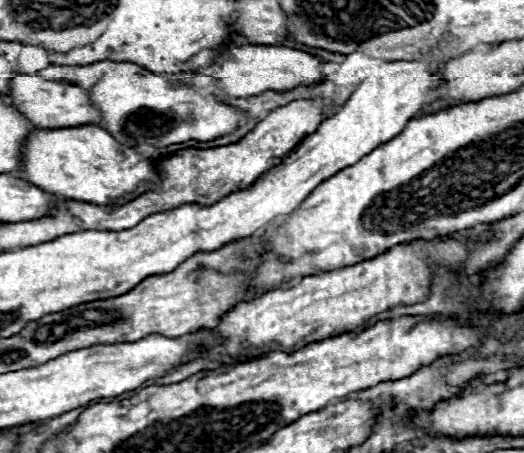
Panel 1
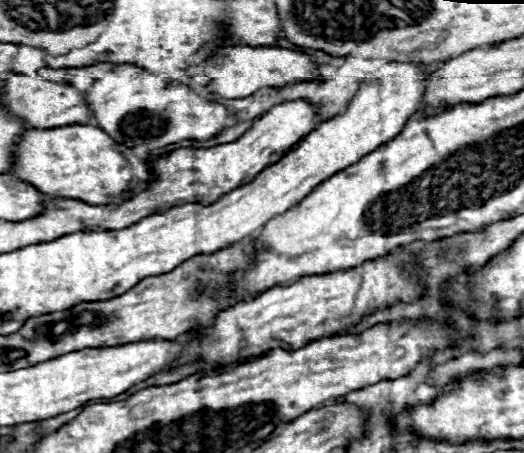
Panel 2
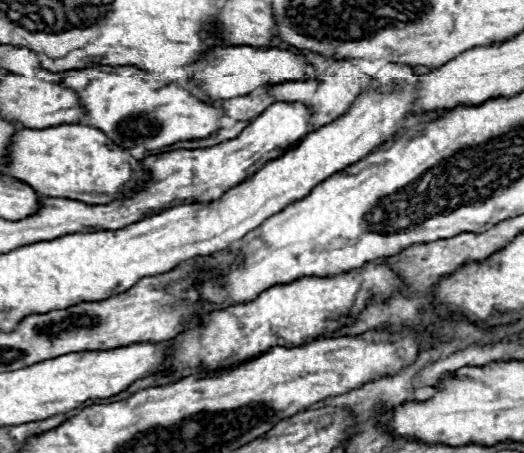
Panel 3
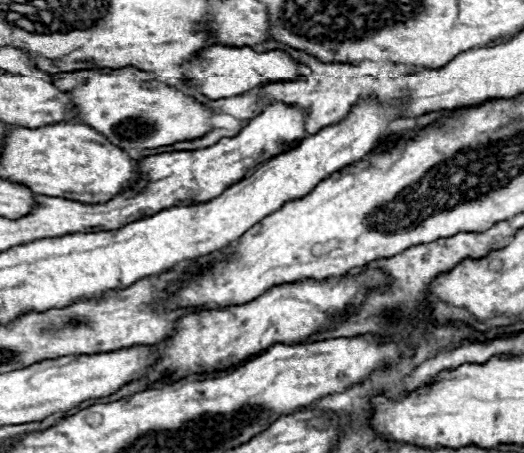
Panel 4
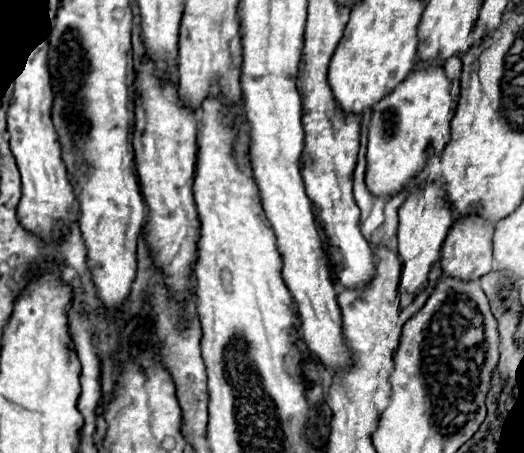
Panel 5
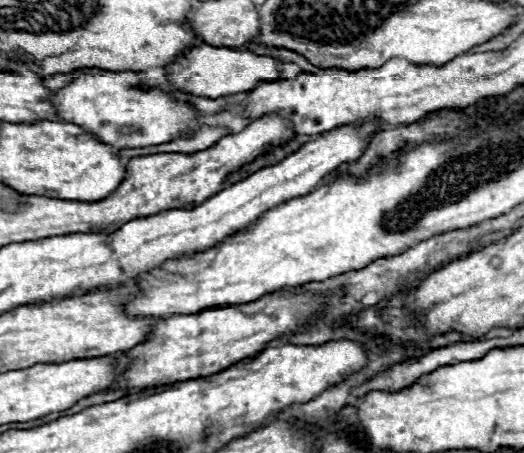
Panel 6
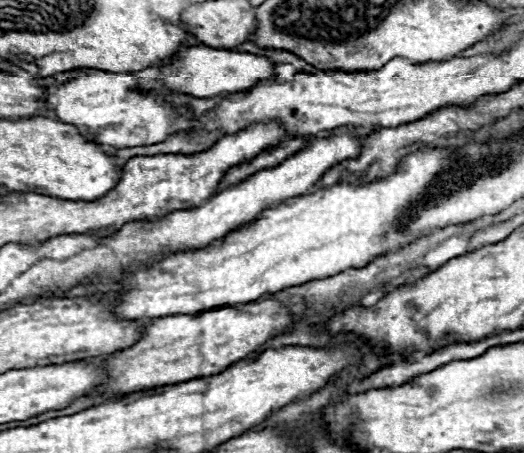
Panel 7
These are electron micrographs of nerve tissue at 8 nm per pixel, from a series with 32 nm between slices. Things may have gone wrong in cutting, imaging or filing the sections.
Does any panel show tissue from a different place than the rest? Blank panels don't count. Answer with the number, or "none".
none

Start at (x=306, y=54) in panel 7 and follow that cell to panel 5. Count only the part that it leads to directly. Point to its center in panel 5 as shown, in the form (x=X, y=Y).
(x=445, y=356)

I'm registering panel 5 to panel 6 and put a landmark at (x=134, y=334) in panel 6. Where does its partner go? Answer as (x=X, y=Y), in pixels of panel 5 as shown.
(x=190, y=76)

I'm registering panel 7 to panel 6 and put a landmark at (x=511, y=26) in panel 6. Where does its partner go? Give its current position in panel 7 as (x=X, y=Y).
(x=511, y=26)

